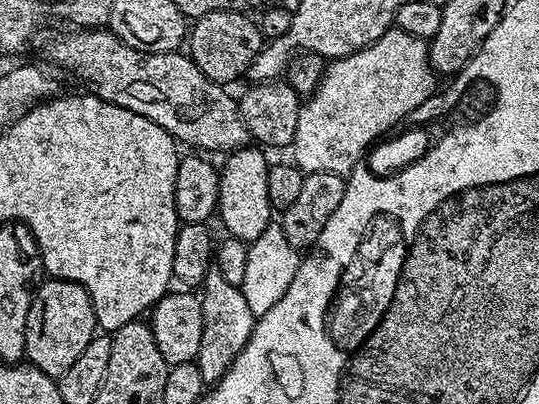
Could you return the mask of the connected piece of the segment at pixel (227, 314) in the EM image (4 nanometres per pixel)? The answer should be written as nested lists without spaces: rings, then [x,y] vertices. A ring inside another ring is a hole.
[[[211,267],[200,286],[204,311],[204,339],[200,339],[200,351],[196,364],[204,375],[207,386],[213,387],[234,365],[236,355],[244,351],[248,339],[254,334],[254,312],[248,308],[241,288],[228,283],[217,267]]]

